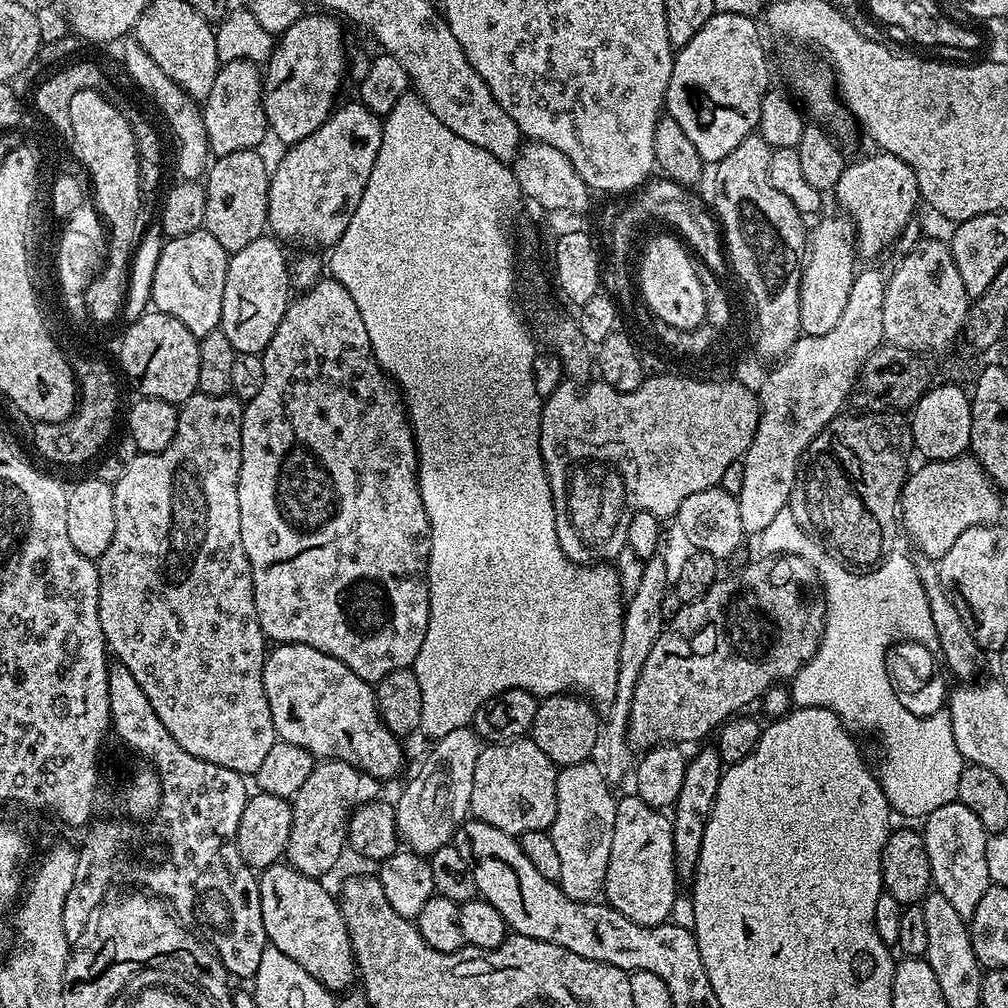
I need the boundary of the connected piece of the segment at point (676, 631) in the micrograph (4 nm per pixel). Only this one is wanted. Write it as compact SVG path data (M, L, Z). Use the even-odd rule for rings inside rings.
M765 555L764 560L756 560L753 564L745 566L741 572L733 576L717 579L715 584L698 598L689 604L682 604L677 614L665 623L663 632L647 655L646 664L638 676L638 682L634 687L633 704L630 706L627 742L633 749L647 750L662 744L673 746L685 746L700 740L703 736L711 737L719 729L725 720L743 713L747 704L752 704L761 699L769 688L775 688L781 682L797 675L800 667L812 657L818 650L820 639L824 633L824 589L820 586L820 579L816 568L810 566L801 556L770 556Z

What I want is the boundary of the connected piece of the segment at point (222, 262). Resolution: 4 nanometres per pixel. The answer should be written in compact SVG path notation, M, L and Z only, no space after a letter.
M206 230L171 237L161 250L154 270L151 303L155 311L178 318L197 338L217 331L222 318L222 290L226 286L229 255L225 248L218 246L218 238Z

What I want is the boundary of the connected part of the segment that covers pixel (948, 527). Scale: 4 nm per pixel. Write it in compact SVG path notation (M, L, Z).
M972 454L953 460L934 460L921 463L921 468L911 473L900 491L898 509L902 528L908 531L916 543L921 557L939 561L954 546L962 530L970 530L979 524L999 521L1001 493L983 467Z

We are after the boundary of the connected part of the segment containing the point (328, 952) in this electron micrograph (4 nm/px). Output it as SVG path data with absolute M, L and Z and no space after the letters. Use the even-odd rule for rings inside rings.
M277 862L263 869L258 879L267 943L282 950L286 958L294 958L306 974L313 976L329 992L347 993L357 979L358 969L337 897L327 892L317 877L302 874L287 862Z

